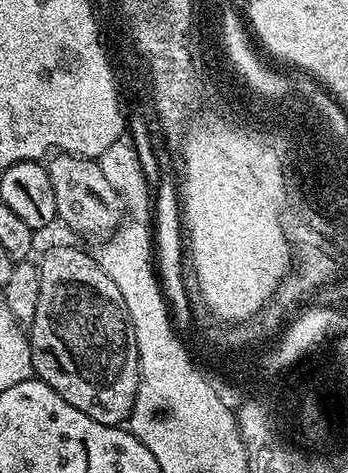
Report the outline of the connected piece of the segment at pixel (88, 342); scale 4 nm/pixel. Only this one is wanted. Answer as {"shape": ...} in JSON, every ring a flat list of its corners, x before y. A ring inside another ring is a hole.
{"shape":[[78,246,49,248,41,253,40,259,42,262,37,265,39,302,35,320,28,326,34,376,52,386,52,390,56,390,56,394,60,394,68,406,76,406,80,414,88,414,88,418,101,424,125,425,132,414,142,375,138,369,138,354,126,354,126,360,114,360,116,340,122,338,126,340,126,346,130,344,130,330,126,328,126,314,117,289,95,267,97,259,91,253,89,256,81,252]]}

